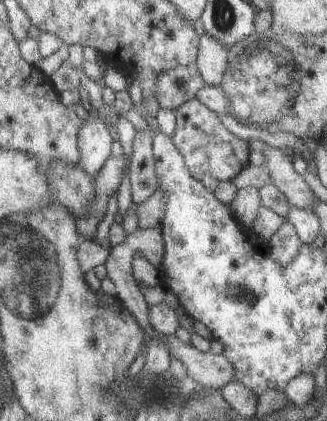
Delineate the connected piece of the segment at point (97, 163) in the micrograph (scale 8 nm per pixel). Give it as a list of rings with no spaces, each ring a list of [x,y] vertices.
[[[88,112],[88,118],[80,126],[77,144],[79,147],[79,161],[84,171],[94,177],[106,160],[112,156],[112,138],[108,126],[94,113]]]

